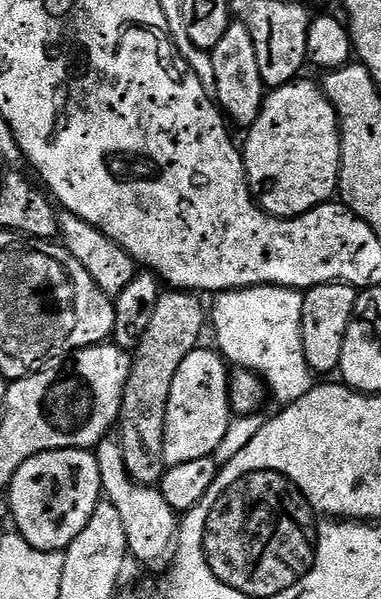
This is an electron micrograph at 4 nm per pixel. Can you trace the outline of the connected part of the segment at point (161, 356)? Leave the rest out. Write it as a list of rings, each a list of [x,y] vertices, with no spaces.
[[[168,289],[161,293],[154,318],[142,337],[142,345],[138,345],[132,355],[130,377],[122,393],[118,438],[132,482],[141,483],[144,487],[156,487],[168,467],[166,409],[170,405],[170,388],[178,374],[178,365],[182,365],[182,361],[186,361],[188,354],[201,342],[200,334],[204,327],[206,331],[206,307],[200,304],[200,299],[199,294],[191,291]]]

